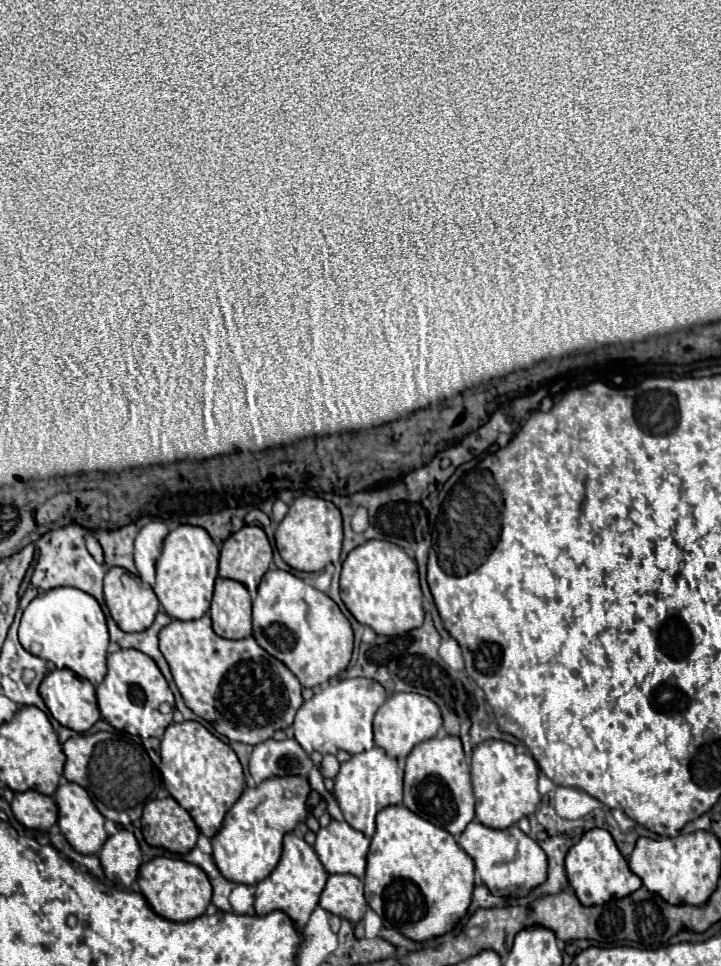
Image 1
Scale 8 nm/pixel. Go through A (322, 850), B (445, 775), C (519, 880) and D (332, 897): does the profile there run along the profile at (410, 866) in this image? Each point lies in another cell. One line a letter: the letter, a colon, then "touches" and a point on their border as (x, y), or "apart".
A: touches (366, 859)
B: touches (428, 821)
C: touches (468, 855)
D: touches (364, 894)

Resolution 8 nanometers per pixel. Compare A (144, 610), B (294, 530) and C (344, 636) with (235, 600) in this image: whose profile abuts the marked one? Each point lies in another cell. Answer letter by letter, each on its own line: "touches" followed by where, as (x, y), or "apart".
A: apart
B: apart
C: touches (251, 616)

